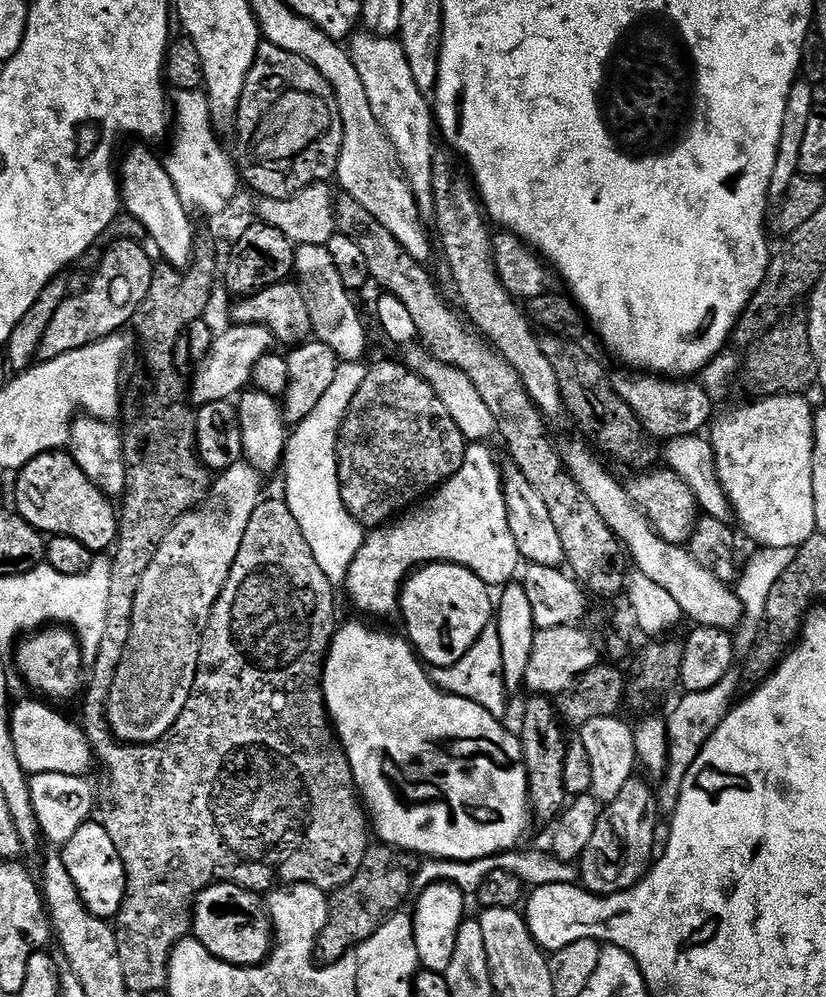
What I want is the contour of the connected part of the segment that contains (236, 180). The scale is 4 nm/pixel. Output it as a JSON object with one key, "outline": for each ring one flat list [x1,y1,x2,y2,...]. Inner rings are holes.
{"outline":[[201,89,179,90,173,93,172,104,175,141,170,154,163,159,164,169,174,182,184,209,190,212,196,208,206,216,219,217,240,191,240,177,235,161,224,152,225,147,213,130,208,95]]}

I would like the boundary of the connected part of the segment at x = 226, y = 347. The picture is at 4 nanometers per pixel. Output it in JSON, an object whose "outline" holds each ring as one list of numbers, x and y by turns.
{"outline":[[236,324,212,341,210,354,191,373,190,400,193,405,209,404,219,400,231,401,239,397,252,381,252,370,263,356,269,355,274,337,262,324]]}

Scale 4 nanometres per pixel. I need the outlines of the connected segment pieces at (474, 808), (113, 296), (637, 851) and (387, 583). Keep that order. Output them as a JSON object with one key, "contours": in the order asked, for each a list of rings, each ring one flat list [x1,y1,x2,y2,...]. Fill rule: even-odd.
{"contours":[[[363,619,352,620,349,624,341,623,337,627,336,635,332,638,332,644,328,648,328,654,324,658,324,706,328,710,328,719,340,741,340,745,344,747,344,753,348,756,348,761,350,762,350,770,354,774,356,779,356,791,360,793,360,799,367,811,370,813,370,824,374,829,375,835,376,832,381,836,383,843,387,847,395,848,405,854,415,854,417,857,420,855,420,858,431,858,434,860,474,860,486,858,490,855,497,855,499,852,511,852,517,847,520,843,519,840,523,838,524,835,528,832,528,812,530,816,530,805,528,802,528,771,524,765,524,755,522,754,522,746,520,745,520,737,515,731,512,732,508,728,503,728,501,721,495,716,491,716,488,711,482,706,478,706,478,702,470,702,466,698,458,698,457,696,452,695,450,692,444,692,439,688,437,684,432,680,429,669,425,667,422,663,417,651,412,647,411,643,403,635,395,636,392,632,383,632,380,628,371,628,368,623]],[[127,238,113,239,113,244,104,252,100,265,96,268,96,277,88,284,85,292,69,295,68,299,58,306,50,326,40,343,38,353,40,360,53,360,70,350,94,343,107,336,115,336,123,324,131,325,140,304,150,290,154,263,148,257,145,246,139,240]],[[632,775,618,798,614,798,612,804,603,805,590,846,580,855,578,869,583,887,597,896,613,896,634,887,654,863,656,823,660,819,662,813,653,789,648,789,639,775]],[[472,442,464,449,464,461,462,466,457,470,449,480,445,480,439,488,435,489,423,502,417,503,415,506,407,509,403,514,397,515,387,526,377,527,375,530,369,531,364,538,364,545,358,550,358,554,354,558,354,562,350,562,350,570,348,576,344,579,342,585,343,591,348,591,348,600,357,608,365,617,368,616,392,616,400,612,400,594,404,587,405,580,408,579,413,570,419,569,421,566,427,566,434,563,441,564,460,564,464,568,470,569,478,578,482,578,482,582,489,586,504,586,513,579,512,576,521,571,522,557,518,546,514,542,514,534,510,534,510,518,506,510,506,498,504,497,504,482,502,479,502,468,492,457,492,452,488,449,489,445,484,442]]]}

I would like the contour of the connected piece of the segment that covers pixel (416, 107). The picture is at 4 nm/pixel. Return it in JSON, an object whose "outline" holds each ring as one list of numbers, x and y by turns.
{"outline":[[371,34,360,35,353,35,350,40,354,66,366,86,374,114,397,152,404,178,416,199,419,215,424,218,431,217,436,210,436,199,432,193,432,158,437,155,438,148,432,141,434,116,430,111,429,97,418,90,418,82,414,82,414,74,410,74,410,62,406,62,406,54,399,39,381,38]]}

